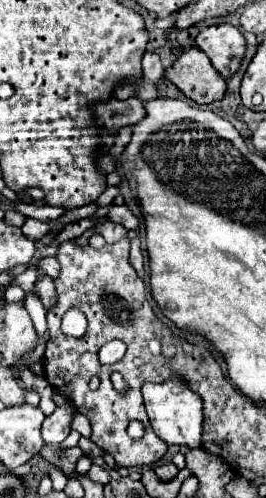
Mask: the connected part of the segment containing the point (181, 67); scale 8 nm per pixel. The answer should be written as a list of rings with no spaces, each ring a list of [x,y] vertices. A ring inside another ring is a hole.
[[[198,46],[188,48],[172,68],[166,70],[166,78],[170,78],[196,104],[212,104],[226,94],[224,76],[216,72],[210,58]]]

